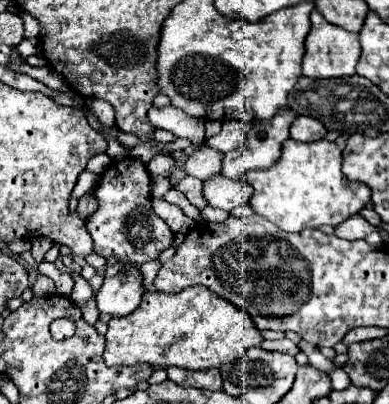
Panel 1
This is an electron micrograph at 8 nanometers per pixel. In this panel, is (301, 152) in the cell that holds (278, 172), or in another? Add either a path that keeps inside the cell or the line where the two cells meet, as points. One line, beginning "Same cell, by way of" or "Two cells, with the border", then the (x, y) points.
Same cell, by way of (289, 160)

